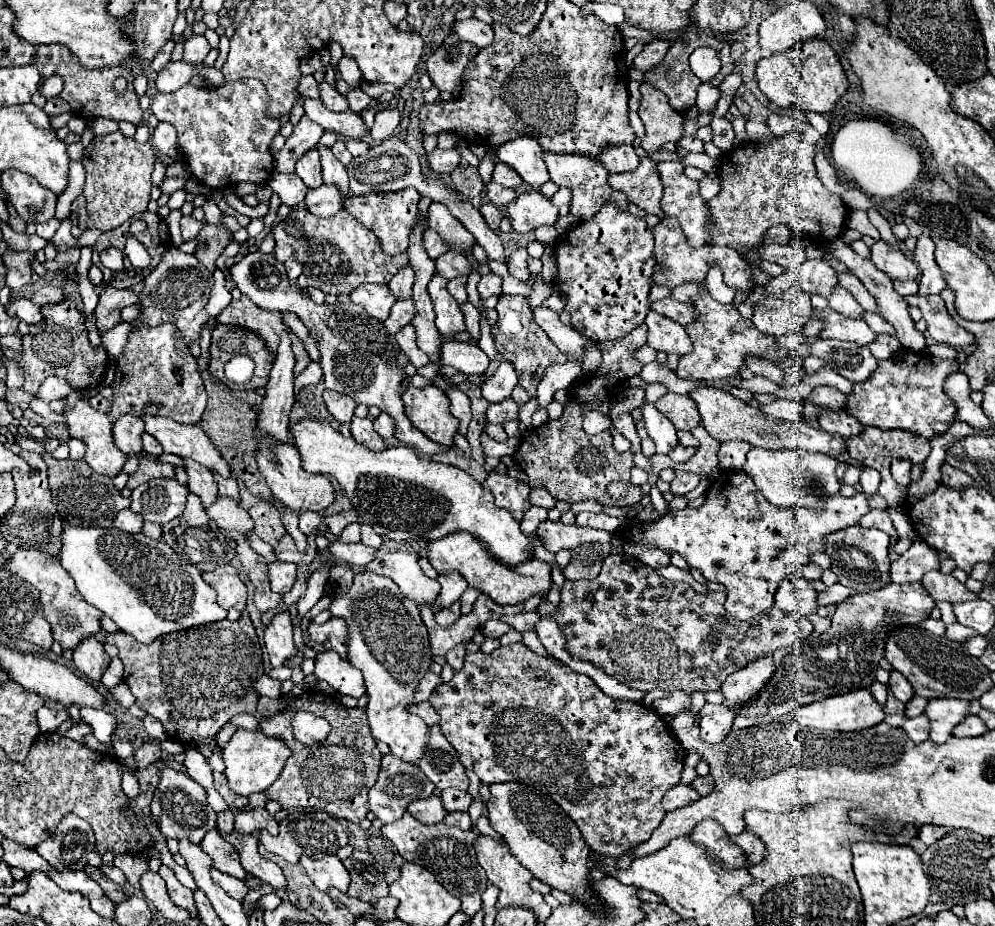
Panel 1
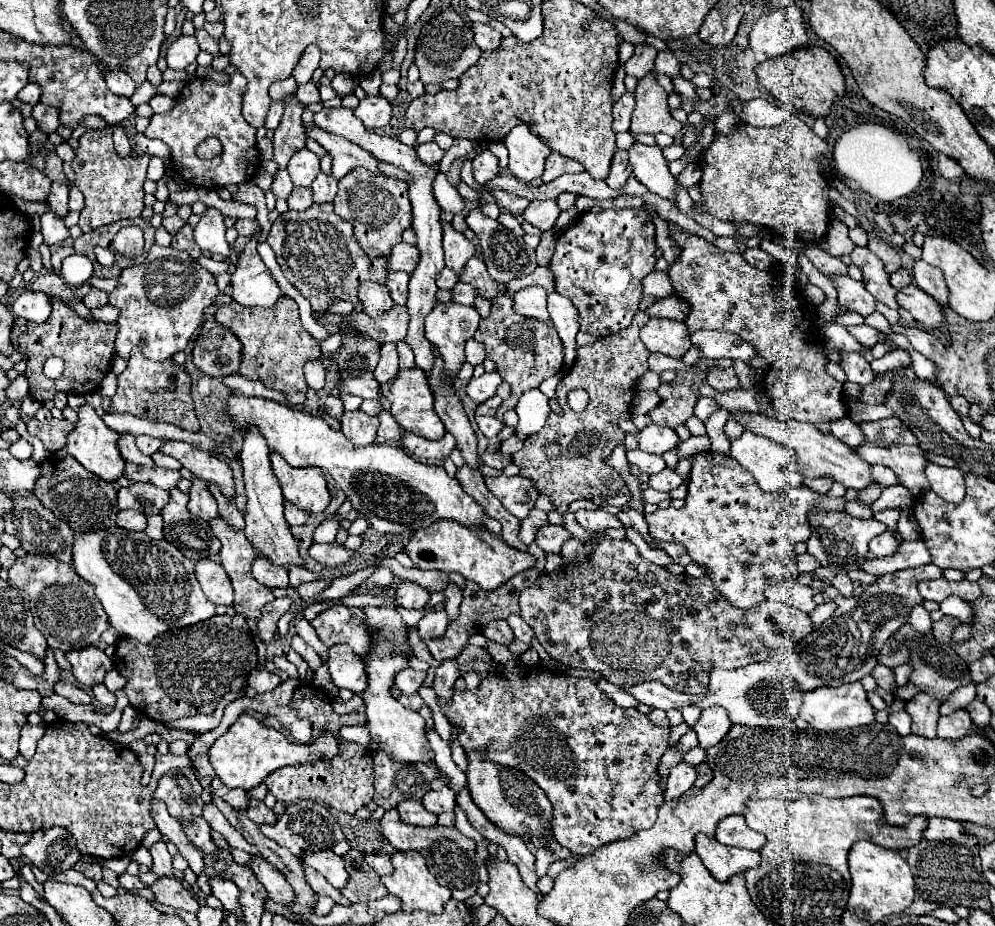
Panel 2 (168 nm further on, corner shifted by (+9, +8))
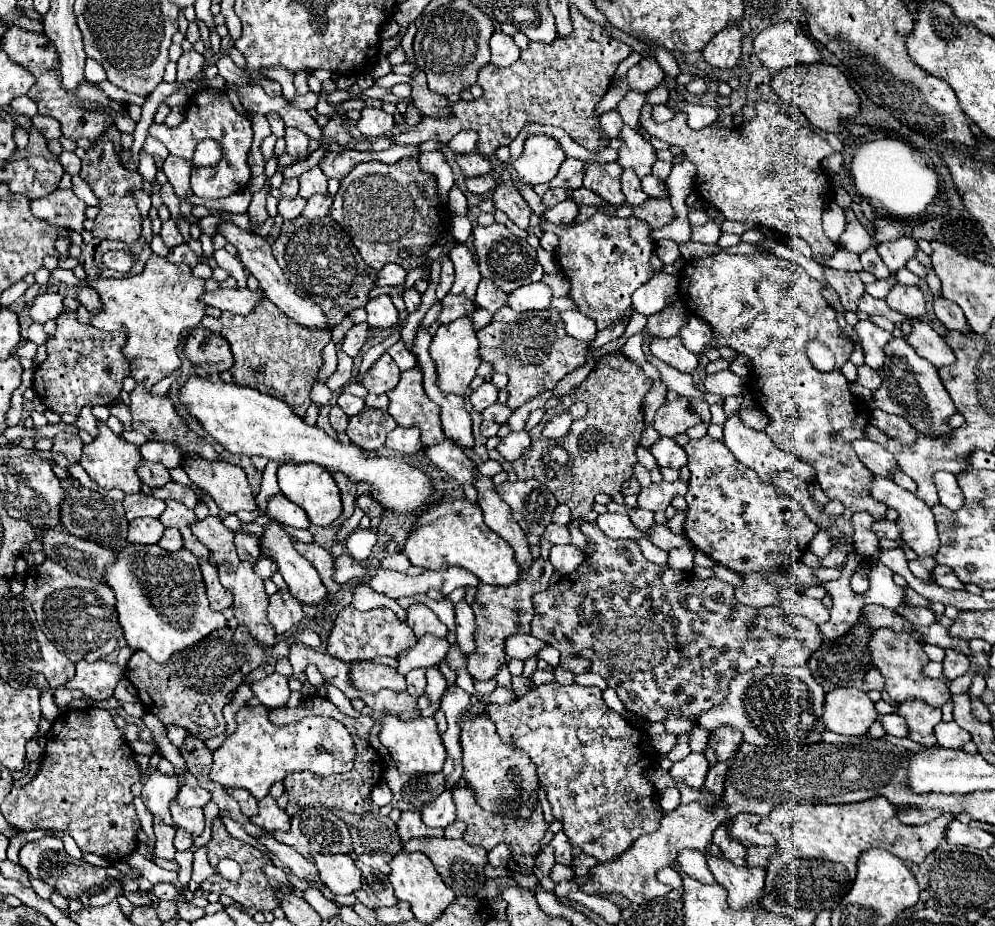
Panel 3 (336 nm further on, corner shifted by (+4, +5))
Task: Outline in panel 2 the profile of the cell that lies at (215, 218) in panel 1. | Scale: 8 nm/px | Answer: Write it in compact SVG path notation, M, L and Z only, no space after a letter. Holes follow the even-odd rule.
M206 207L198 225L194 227L196 243L210 253L220 253L222 257L230 255L230 245L226 241L224 215L216 207Z

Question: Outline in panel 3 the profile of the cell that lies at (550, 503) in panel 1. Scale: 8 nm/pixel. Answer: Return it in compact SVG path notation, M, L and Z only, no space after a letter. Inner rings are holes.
M565 504L557 506L557 510L553 512L553 522L561 524L561 526L567 526L571 522L571 514L569 514L569 508Z

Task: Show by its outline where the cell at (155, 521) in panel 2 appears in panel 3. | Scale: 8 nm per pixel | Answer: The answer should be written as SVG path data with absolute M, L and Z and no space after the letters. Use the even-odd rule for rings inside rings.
M167 528L165 534L163 534L163 538L161 538L161 542L159 542L159 546L165 548L165 550L169 550L169 552L177 552L177 550L181 550L181 548L183 548L183 538L181 538L179 530Z

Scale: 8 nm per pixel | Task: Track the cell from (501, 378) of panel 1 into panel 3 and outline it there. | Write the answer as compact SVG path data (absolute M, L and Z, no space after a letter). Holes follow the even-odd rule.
M483 382L477 390L471 392L471 404L477 412L483 412L485 408L489 408L491 404L497 402L497 388L491 382Z

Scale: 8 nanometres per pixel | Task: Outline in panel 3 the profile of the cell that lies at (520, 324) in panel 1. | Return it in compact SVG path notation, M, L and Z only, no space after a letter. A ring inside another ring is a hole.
M503 306L493 314L489 326L477 330L479 338L479 358L493 366L493 372L507 374L507 406L519 408L543 390L553 390L557 382L571 370L585 364L587 342L581 342L565 332L561 314L553 308L533 310L533 312L513 312Z

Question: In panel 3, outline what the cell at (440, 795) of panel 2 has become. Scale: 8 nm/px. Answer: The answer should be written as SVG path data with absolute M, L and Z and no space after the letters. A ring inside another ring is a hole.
M445 790L437 800L433 800L429 806L423 808L421 818L427 826L439 826L447 828L455 820L455 806L451 800L451 792Z

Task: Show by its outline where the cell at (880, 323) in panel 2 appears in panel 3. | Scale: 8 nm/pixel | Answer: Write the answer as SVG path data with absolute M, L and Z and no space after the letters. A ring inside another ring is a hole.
M893 338L885 346L885 368L883 368L883 384L879 390L873 392L873 400L869 402L871 410L881 408L889 414L897 414L907 418L913 428L921 434L949 434L951 428L945 420L955 414L953 400L949 398L937 366L927 362L925 358L917 356L917 352L909 346L905 338Z

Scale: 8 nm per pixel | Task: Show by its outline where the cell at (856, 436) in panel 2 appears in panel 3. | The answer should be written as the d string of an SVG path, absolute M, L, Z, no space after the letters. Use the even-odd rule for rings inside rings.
M861 438L857 442L853 442L853 450L857 452L859 460L877 476L885 476L885 478L893 478L893 474L897 472L897 460L891 452L887 452L883 446L877 446L875 442L871 442L869 438Z

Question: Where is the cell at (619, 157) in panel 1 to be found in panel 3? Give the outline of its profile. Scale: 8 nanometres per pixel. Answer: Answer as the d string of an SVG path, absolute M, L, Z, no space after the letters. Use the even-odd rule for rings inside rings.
M623 170L621 190L623 190L625 198L627 198L627 206L639 206L645 200L649 200L649 196L641 190L641 180L631 170Z

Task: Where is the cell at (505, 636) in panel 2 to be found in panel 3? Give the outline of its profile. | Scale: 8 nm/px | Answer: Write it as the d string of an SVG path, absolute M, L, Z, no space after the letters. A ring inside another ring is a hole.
M517 634L513 638L509 638L509 642L505 642L505 648L507 648L507 658L517 658L517 660L527 660L527 658L533 658L539 654L539 650L545 646L545 642L529 636L529 634Z

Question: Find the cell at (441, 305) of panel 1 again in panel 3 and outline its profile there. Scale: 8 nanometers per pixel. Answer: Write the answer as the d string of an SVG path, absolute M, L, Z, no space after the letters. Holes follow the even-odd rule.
M461 316L459 320L439 326L437 334L433 336L431 342L431 358L437 366L437 386L445 392L445 394L457 394L457 396L465 396L471 380L475 378L475 370L481 364L481 360L477 358L477 350L479 350L479 342L475 336L475 328L471 326L469 316Z

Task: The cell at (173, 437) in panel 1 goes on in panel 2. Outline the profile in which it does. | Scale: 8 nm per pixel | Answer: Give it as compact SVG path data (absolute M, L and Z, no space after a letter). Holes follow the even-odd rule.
M164 441L160 451L176 457L186 469L190 469L200 479L218 483L218 487L220 487L220 491L224 491L224 495L228 495L228 497L234 495L232 469L218 457L208 455L206 451L192 447L188 443L182 443L182 441Z

